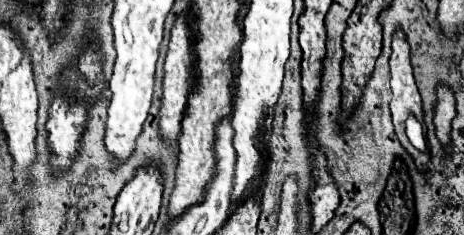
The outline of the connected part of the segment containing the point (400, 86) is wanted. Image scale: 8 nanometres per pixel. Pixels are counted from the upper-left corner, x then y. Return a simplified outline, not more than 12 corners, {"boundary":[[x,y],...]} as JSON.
{"boundary":[[401,28],[391,40],[391,116],[399,142],[425,166],[405,134],[409,112],[423,120],[411,50]]}

